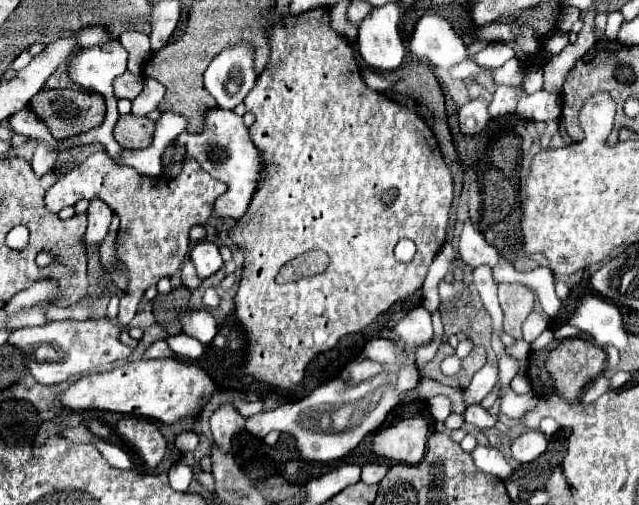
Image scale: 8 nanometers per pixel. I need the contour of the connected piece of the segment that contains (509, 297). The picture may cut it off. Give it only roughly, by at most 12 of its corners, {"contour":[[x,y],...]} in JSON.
{"contour":[[521,284],[501,288],[505,332],[521,338],[521,324],[533,310],[535,294]]}

